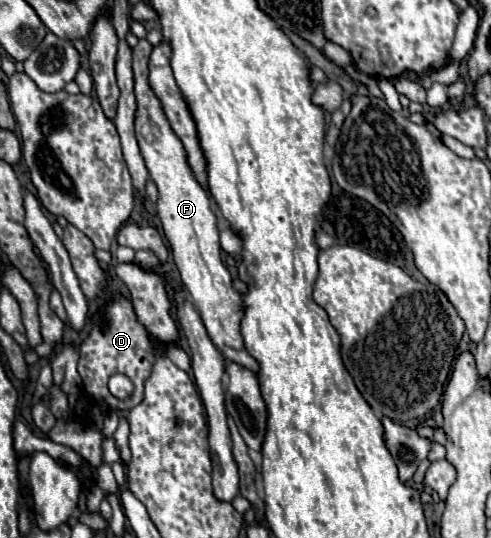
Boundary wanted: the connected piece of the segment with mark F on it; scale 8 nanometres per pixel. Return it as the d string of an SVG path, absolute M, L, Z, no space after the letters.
M140 40L132 50L132 66L134 66L134 94L136 94L136 140L140 144L140 154L146 162L150 178L158 186L158 216L162 220L164 236L172 248L174 262L178 266L182 284L192 296L192 304L202 316L202 322L208 330L210 340L224 354L224 358L246 366L256 372L258 362L248 356L244 350L244 342L240 336L240 294L232 288L232 278L226 266L222 264L222 250L218 244L218 220L212 208L212 200L208 198L202 184L198 184L188 158L184 144L174 136L170 122L166 120L162 102L154 96L154 90L148 82L148 62L152 44L148 40Z

